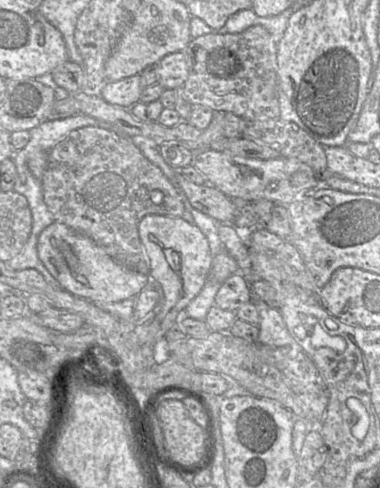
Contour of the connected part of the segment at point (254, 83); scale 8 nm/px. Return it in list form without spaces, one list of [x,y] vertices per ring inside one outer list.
[[[261,25],[249,27],[241,33],[205,34],[192,38],[183,51],[188,67],[188,76],[182,86],[186,100],[192,105],[208,106],[213,111],[232,112],[244,120],[278,119],[277,45]]]

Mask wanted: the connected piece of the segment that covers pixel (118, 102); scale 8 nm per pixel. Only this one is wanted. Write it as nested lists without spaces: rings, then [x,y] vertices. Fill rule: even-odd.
[[[140,74],[113,82],[105,82],[100,90],[100,95],[106,102],[126,109],[130,109],[141,101],[141,93]]]

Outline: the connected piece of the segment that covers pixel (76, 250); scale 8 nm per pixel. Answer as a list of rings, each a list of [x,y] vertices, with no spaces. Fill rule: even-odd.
[[[54,221],[40,233],[37,252],[41,262],[64,290],[92,302],[111,303],[136,297],[150,284],[149,274],[128,269],[89,237],[58,221]]]

